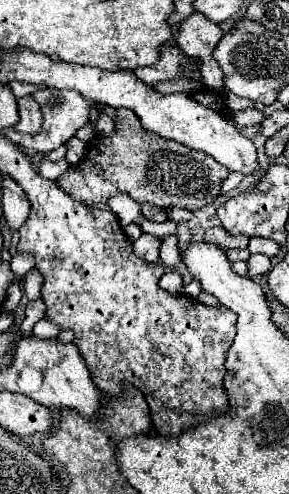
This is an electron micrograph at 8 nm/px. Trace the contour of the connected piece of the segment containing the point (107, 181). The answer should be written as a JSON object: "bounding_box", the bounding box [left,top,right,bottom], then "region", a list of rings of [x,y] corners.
{"bounding_box":[56,108,228,210],"region":[[[118,108],[114,134],[98,136],[86,158],[80,164],[70,166],[56,182],[68,196],[92,208],[108,204],[114,194],[124,192],[138,204],[150,204],[164,210],[172,206],[198,210],[212,204],[228,174],[226,168],[212,162],[212,156],[146,132],[134,112]]]}

